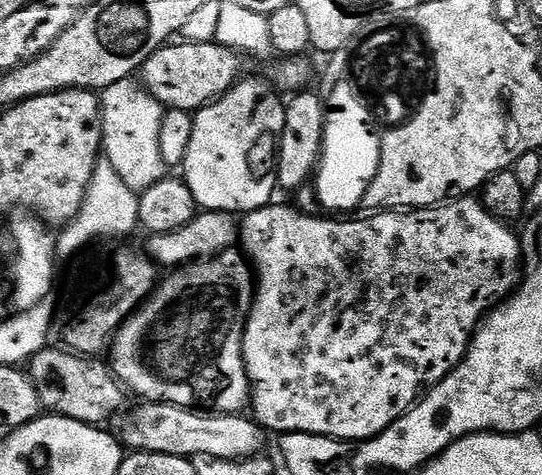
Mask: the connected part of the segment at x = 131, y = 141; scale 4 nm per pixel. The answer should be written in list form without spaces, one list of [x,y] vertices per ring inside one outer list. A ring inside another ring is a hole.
[[[128,80],[110,86],[101,94],[101,125],[103,127],[103,149],[106,161],[117,168],[117,172],[129,184],[129,188],[136,192],[147,190],[157,180],[161,180],[168,173],[169,167],[161,160],[161,120],[165,107],[149,93],[138,81]]]

